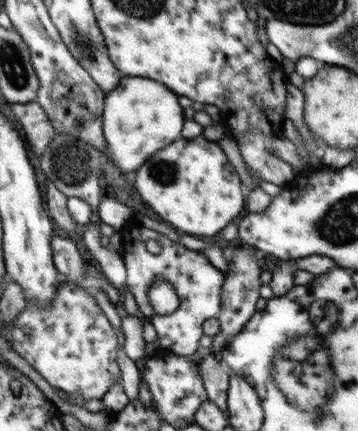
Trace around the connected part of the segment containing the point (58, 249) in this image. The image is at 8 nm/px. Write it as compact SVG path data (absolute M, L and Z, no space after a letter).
M60 235L58 238L52 238L50 245L53 247L53 260L57 271L66 275L68 283L78 286L76 282L85 277L86 263L76 248L76 240Z

